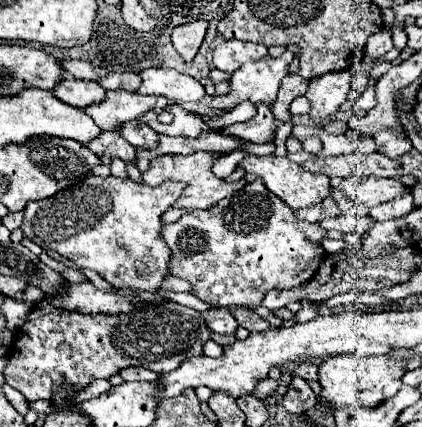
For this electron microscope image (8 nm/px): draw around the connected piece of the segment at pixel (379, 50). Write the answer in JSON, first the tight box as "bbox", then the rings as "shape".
{"bbox":[365,28,394,56],"shape":[[[384,28],[382,32],[370,36],[366,42],[365,52],[368,52],[370,56],[384,56],[386,52],[389,52],[394,48],[394,43],[392,40],[392,32],[388,28]]]}

